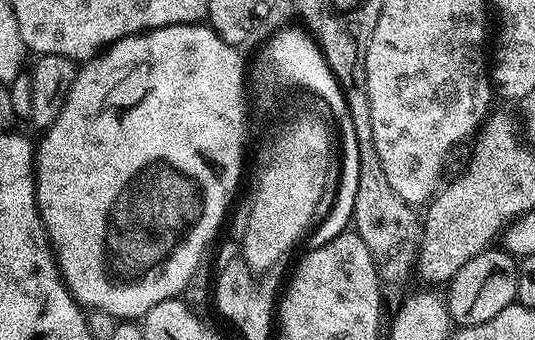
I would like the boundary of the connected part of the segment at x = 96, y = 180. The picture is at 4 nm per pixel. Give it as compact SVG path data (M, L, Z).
M202 22L178 23L118 39L76 70L73 89L57 121L42 132L43 140L37 143L35 196L59 261L59 271L71 295L84 308L105 311L119 321L135 321L147 315L153 305L182 296L198 262L205 258L206 251L203 250L218 233L227 215L227 206L239 187L239 178L243 175L243 146L247 143L247 91L243 88L245 67L243 71L243 59L239 55L242 55L240 48L224 41L210 25Z

